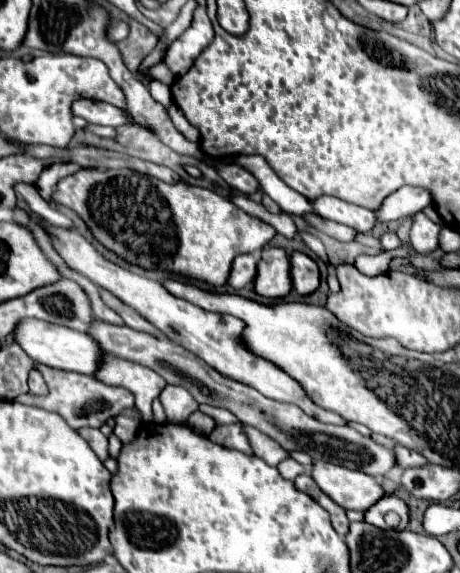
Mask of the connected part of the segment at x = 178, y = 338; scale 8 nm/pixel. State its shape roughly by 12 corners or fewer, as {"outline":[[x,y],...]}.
{"outline":[[46,222],[72,270],[138,310],[166,338],[320,422],[288,374],[254,358],[238,318],[206,312]]}

